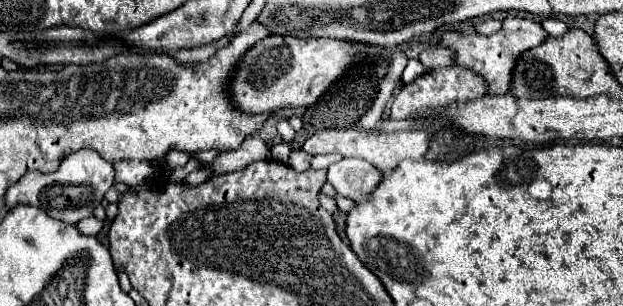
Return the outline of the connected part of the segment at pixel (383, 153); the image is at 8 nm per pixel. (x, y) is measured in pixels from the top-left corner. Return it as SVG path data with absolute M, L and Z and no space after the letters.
M344 129L344 131L324 131L318 135L312 135L306 139L304 147L306 153L340 153L342 157L360 157L372 163L380 173L390 173L400 161L404 159L424 159L424 155L430 149L430 135L426 131L392 131L392 133L358 133L356 129Z

